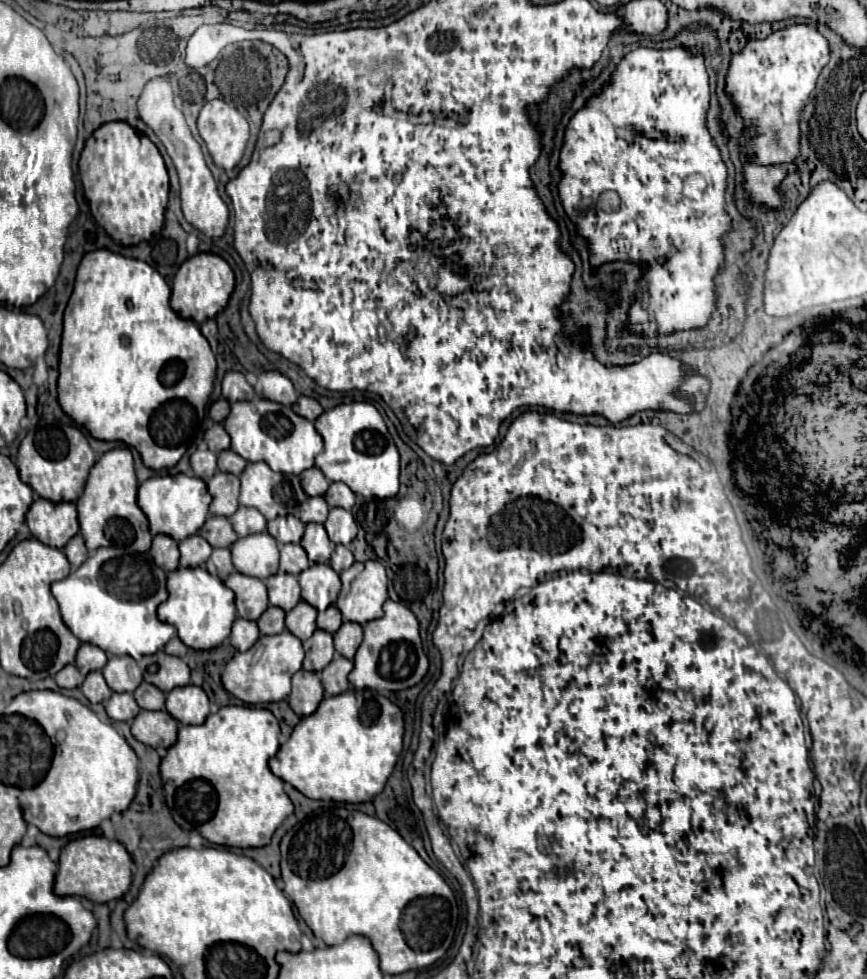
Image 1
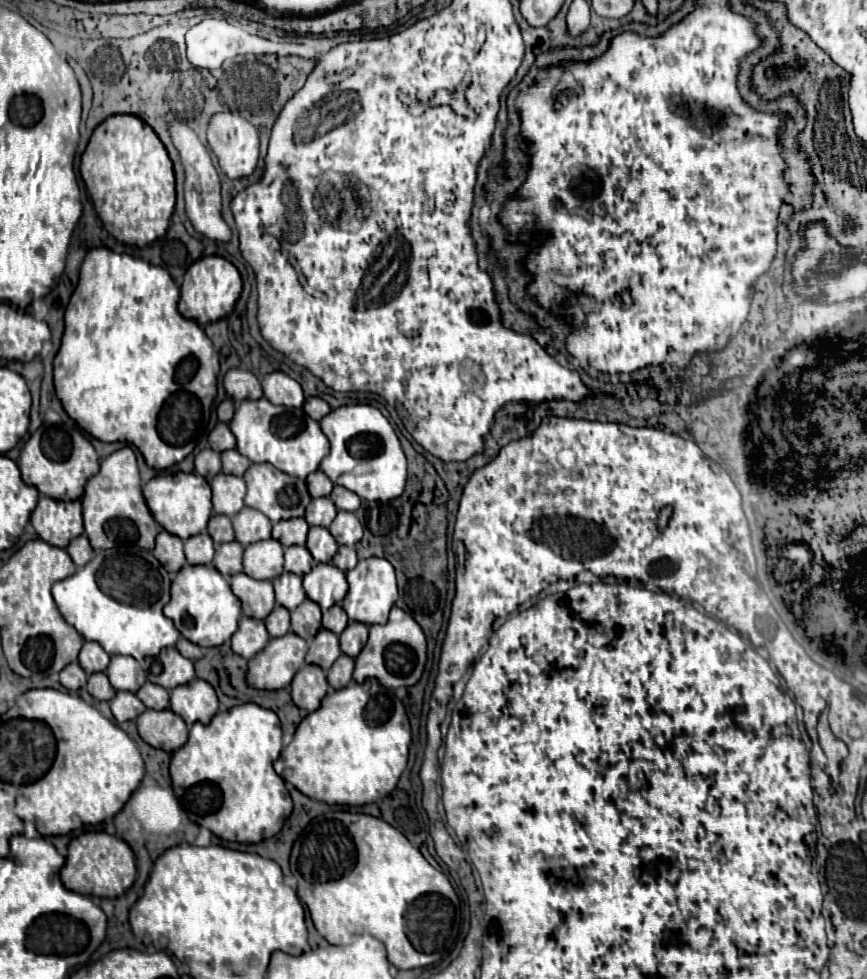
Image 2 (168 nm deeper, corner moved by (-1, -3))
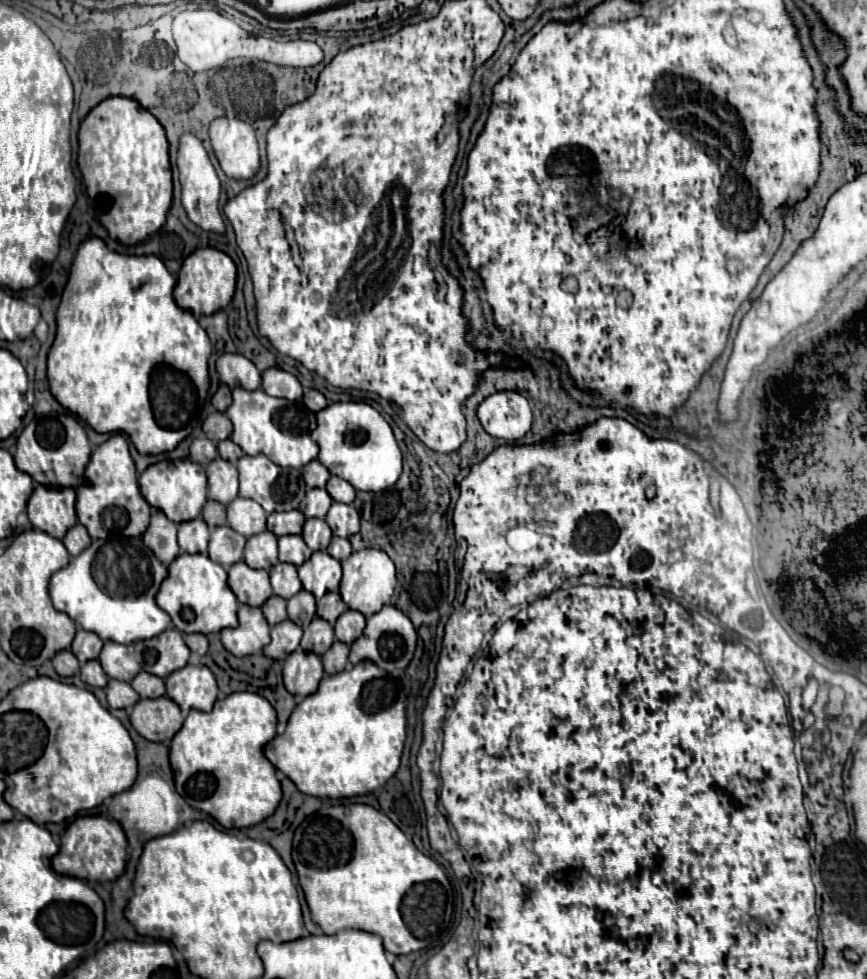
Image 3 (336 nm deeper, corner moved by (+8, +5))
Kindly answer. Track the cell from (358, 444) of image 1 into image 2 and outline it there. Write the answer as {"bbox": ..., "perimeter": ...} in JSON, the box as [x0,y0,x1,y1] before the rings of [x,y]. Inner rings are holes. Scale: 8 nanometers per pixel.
{"bbox":[320,405,406,501],"perimeter":[[[372,405],[338,407],[320,421],[322,433],[330,441],[330,453],[322,459],[320,469],[334,481],[366,501],[390,501],[404,493],[406,455],[388,419]]]}

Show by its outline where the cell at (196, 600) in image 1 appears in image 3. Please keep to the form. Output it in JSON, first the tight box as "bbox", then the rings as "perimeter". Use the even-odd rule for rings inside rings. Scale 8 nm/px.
{"bbox":[157,553,237,635],"perimeter":[[[181,553],[169,565],[169,575],[157,593],[157,605],[169,613],[173,627],[181,633],[209,635],[237,625],[237,597],[227,585],[227,571],[207,555]]]}

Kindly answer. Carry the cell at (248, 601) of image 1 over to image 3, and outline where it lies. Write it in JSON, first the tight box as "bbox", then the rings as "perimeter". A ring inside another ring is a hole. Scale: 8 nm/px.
{"bbox":[229,561,273,607],"perimeter":[[[243,561],[229,569],[229,587],[233,589],[239,603],[251,607],[261,607],[273,595],[267,571],[251,569]]]}

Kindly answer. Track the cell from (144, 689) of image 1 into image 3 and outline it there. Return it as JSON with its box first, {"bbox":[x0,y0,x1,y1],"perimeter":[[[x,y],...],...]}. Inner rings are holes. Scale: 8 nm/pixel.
{"bbox":[131,671,165,699],"perimeter":[[[141,671],[131,681],[131,685],[139,693],[139,697],[151,697],[151,699],[155,699],[155,697],[165,695],[165,683],[163,683],[163,679],[153,677],[151,673],[145,673],[145,671]]]}

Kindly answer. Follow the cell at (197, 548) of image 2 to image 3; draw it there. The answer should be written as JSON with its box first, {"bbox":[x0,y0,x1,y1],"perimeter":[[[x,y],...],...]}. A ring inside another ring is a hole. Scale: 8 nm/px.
{"bbox":[179,517,209,553],"perimeter":[[[201,517],[179,525],[179,547],[185,553],[207,553],[209,529]]]}

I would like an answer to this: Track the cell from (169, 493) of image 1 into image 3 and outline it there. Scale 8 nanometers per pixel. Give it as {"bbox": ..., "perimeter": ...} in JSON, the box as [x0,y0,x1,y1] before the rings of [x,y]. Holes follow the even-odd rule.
{"bbox":[139,459,207,523],"perimeter":[[[185,459],[185,461],[159,461],[149,465],[139,477],[139,489],[145,501],[151,507],[163,511],[173,523],[191,521],[201,515],[201,509],[207,501],[207,475],[201,465]]]}

